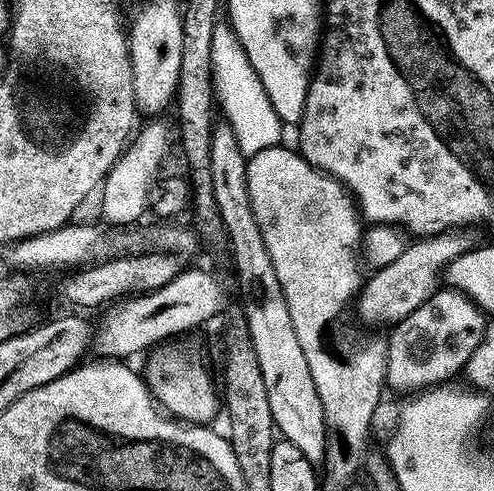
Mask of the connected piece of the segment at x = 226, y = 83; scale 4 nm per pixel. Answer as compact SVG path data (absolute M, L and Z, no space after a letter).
M216 33L212 37L211 79L214 98L223 106L223 115L231 122L230 134L239 143L240 153L250 157L261 149L276 146L280 142L281 124L256 71L249 65L247 55L239 46L234 34Z

